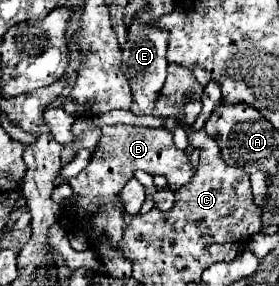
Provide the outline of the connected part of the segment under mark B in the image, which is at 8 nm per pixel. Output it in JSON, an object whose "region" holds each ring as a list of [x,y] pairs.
{"region":[[[103,126],[101,140],[93,152],[91,162],[83,172],[69,180],[73,188],[71,204],[77,204],[77,232],[81,232],[89,248],[97,250],[101,242],[109,242],[111,248],[121,240],[125,220],[123,220],[123,204],[119,202],[119,190],[133,178],[135,170],[145,170],[147,174],[163,174],[169,180],[169,186],[181,188],[193,176],[189,158],[183,150],[177,150],[171,134],[165,128],[145,128],[145,126]]]}

